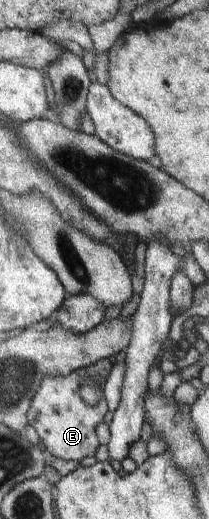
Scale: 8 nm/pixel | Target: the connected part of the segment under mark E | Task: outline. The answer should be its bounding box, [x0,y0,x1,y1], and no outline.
[27,358,113,463]

